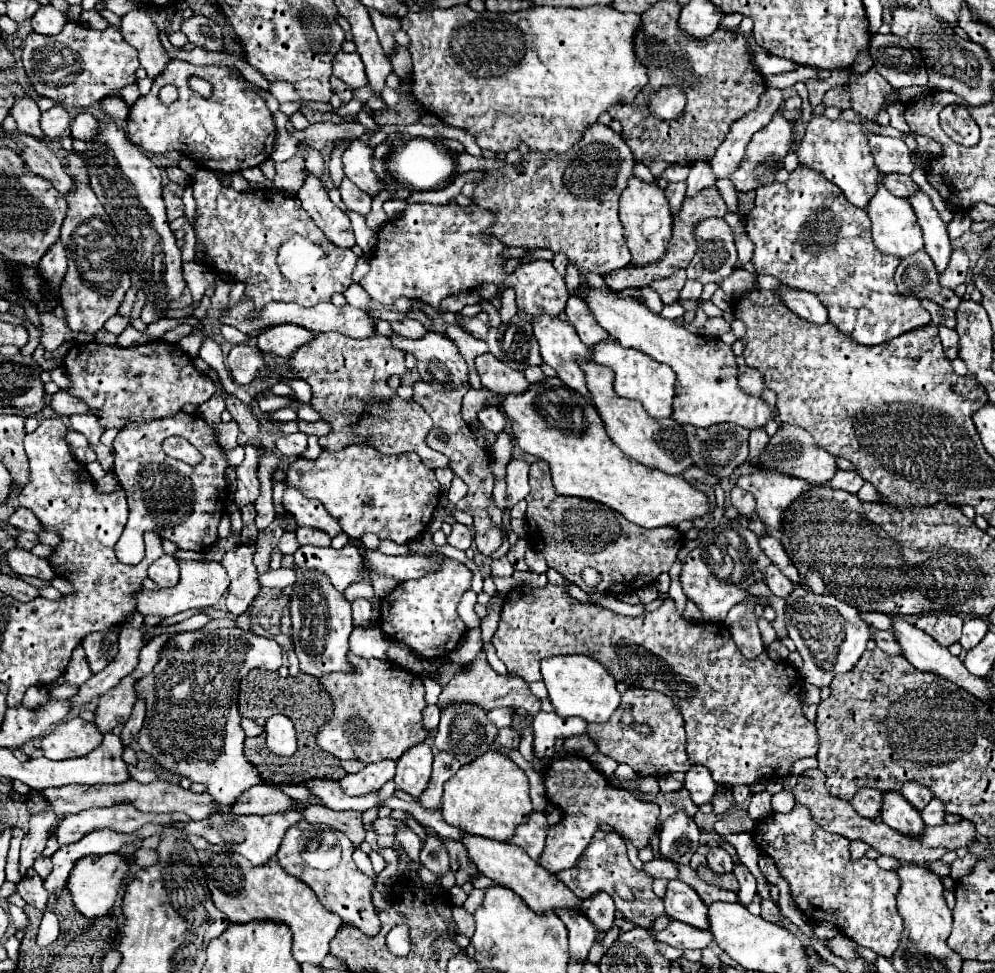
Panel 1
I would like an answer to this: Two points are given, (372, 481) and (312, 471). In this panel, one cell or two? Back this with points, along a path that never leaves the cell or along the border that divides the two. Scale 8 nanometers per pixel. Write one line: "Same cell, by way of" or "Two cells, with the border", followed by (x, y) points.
Same cell, by way of (366, 486)

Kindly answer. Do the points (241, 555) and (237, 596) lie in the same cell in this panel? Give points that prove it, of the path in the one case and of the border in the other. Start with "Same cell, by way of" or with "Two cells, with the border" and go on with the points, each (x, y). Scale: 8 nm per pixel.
Same cell, by way of (249, 569)

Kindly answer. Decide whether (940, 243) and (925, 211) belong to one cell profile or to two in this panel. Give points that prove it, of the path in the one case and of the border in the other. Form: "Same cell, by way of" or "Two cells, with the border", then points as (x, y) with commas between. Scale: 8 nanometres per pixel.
Same cell, by way of (933, 227)

